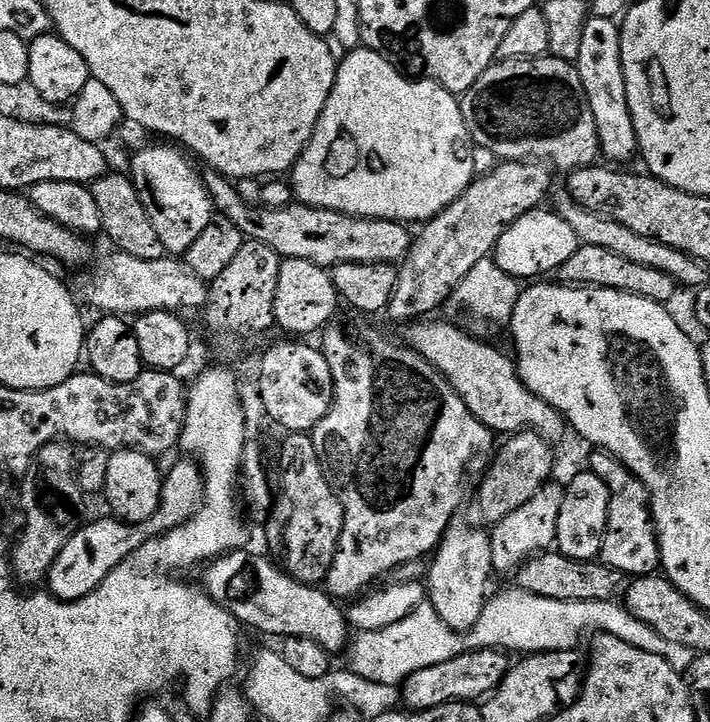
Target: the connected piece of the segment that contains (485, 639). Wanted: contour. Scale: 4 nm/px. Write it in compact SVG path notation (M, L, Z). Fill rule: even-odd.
M515 586L509 588L509 592L500 592L497 596L495 593L485 603L482 614L478 614L478 622L474 622L468 632L455 632L446 626L446 622L438 618L438 610L434 610L431 602L420 604L418 610L406 614L402 622L386 626L386 630L356 632L346 649L347 667L358 674L358 678L366 678L366 682L378 682L382 686L395 688L403 685L410 674L426 670L426 666L438 666L438 662L450 662L450 658L458 658L458 654L463 652L477 652L483 648L495 648L508 654L567 652L577 647L576 643L583 632L605 632L622 638L622 642L630 642L630 646L638 646L650 654L666 658L666 662L670 662L670 666L674 666L681 674L687 673L692 667L694 653L689 648L666 642L662 634L654 634L650 626L630 615L623 603L611 600L558 602L554 598L538 598L538 594L523 592Z

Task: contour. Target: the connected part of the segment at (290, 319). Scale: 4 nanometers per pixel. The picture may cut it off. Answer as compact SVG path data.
M302 258L284 260L278 274L278 294L274 298L274 314L276 324L286 331L293 332L293 337L308 338L311 332L319 333L328 327L337 315L336 307L342 301L336 292L329 269L318 266L314 262L306 262Z

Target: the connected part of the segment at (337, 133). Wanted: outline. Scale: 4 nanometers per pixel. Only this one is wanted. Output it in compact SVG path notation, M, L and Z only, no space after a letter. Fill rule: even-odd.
M361 46L349 51L345 56L348 57L345 60L343 57L339 61L336 69L336 85L318 118L314 134L290 170L290 183L295 199L301 204L309 204L315 208L329 208L351 216L364 216L367 220L399 220L401 224L409 226L415 225L415 220L420 220L419 222L433 220L441 210L455 202L478 176L474 168L472 135L466 130L459 99L432 80L409 78L385 53L371 52L370 49Z

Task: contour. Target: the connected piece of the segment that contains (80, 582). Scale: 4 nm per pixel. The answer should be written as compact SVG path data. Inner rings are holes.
M184 459L188 460L178 461L169 472L167 469L160 505L158 510L154 510L154 514L150 514L150 518L146 518L146 522L127 524L125 520L107 518L108 520L92 520L89 524L87 521L76 529L74 538L70 538L66 546L62 546L62 554L58 554L54 566L46 577L51 595L58 600L86 598L86 594L93 592L123 560L130 558L134 550L138 550L138 546L146 546L146 542L182 526L202 507L204 473L200 471L199 463L195 459Z

